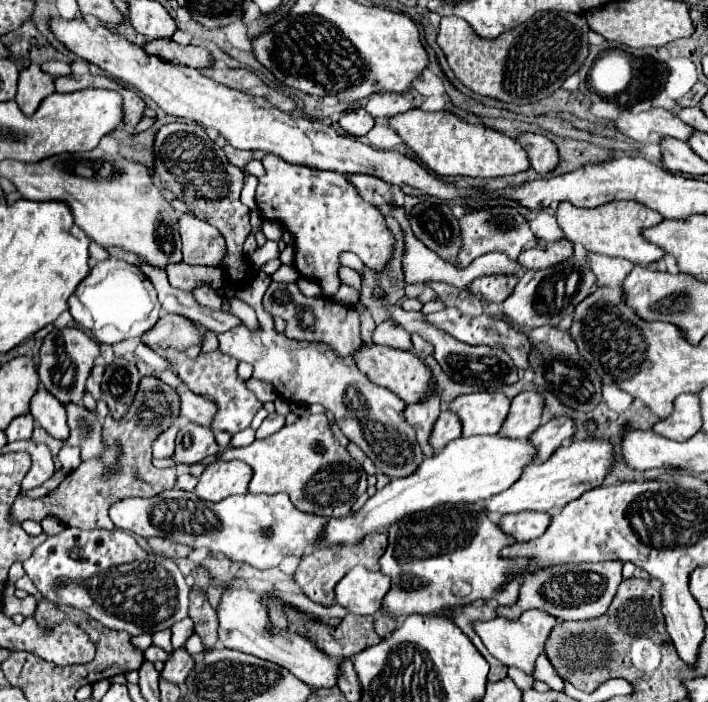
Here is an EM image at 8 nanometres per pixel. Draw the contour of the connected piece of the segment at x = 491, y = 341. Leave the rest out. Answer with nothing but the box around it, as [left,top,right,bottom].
[426,307,532,369]

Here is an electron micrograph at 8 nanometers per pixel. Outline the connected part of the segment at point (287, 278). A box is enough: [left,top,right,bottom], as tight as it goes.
[271,264,299,283]

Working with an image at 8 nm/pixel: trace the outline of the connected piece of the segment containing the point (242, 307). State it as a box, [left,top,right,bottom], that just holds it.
[228,297,259,330]

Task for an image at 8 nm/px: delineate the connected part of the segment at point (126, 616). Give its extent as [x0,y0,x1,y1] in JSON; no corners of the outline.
[24,527,190,635]

